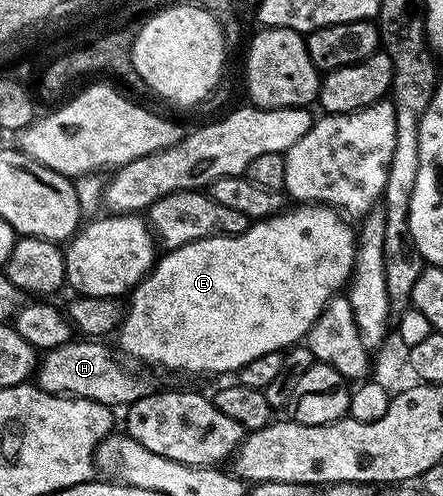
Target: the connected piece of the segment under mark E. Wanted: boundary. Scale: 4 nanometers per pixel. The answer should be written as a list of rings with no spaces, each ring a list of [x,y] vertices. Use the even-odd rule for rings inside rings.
[[[300,203],[292,208],[296,209],[288,207],[274,217],[265,217],[249,224],[248,230],[244,233],[229,237],[207,237],[206,239],[191,241],[177,249],[167,250],[153,265],[151,271],[136,284],[135,289],[127,298],[124,319],[118,330],[121,349],[119,352],[125,358],[133,357],[134,360],[141,361],[144,365],[153,365],[156,369],[173,369],[176,373],[235,374],[243,365],[250,363],[250,359],[258,359],[258,355],[278,353],[303,342],[308,336],[310,327],[318,319],[318,315],[328,306],[328,301],[337,296],[351,279],[352,268],[356,262],[358,233],[353,226],[351,229],[348,226],[351,224],[330,205]]]

